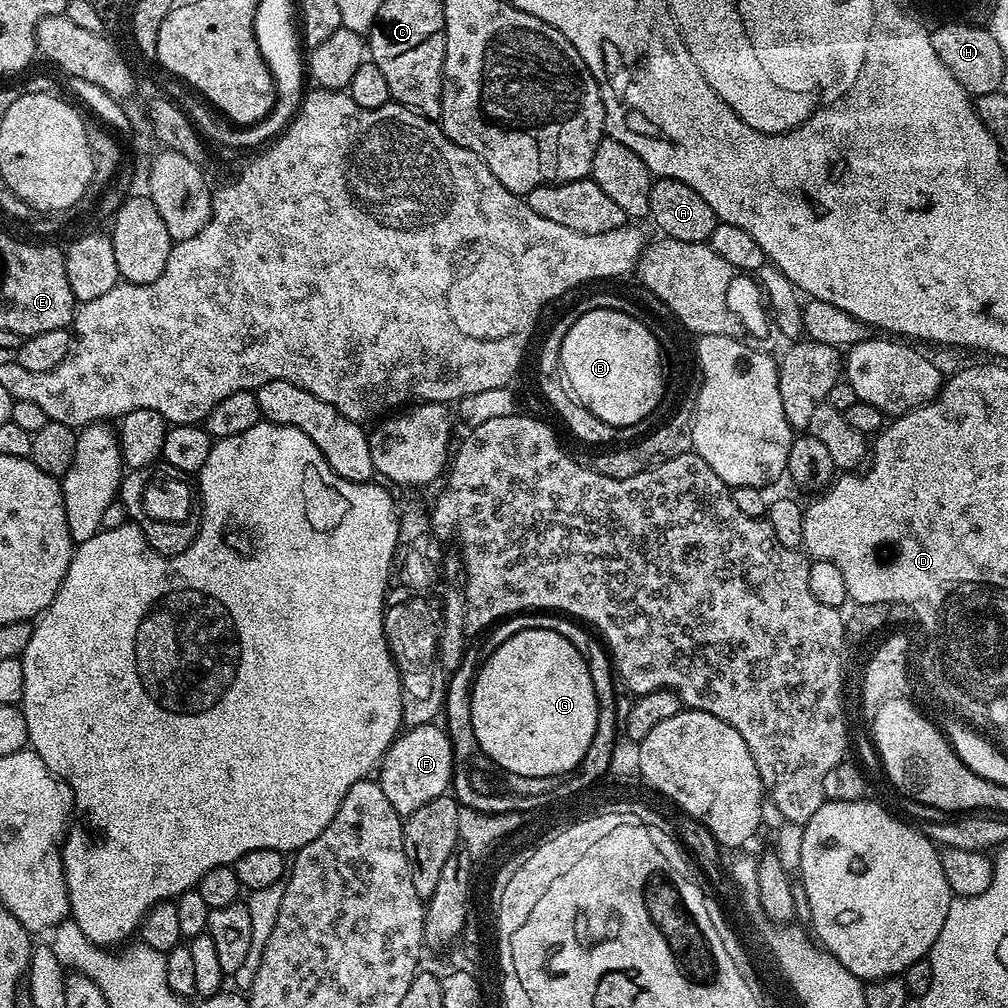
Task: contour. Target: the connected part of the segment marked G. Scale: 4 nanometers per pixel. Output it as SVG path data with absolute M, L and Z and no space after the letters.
M524 629L514 634L483 657L471 693L470 714L476 747L512 778L567 777L580 767L598 726L598 693L594 690L594 682L590 682L590 670L586 670L582 654L578 654L561 634L546 629Z

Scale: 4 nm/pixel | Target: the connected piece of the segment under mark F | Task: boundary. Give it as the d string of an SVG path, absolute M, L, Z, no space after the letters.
M439 723L423 724L401 731L378 765L378 783L382 794L386 794L390 806L394 806L394 810L401 818L408 817L431 799L436 799L449 791L452 760L454 753L451 738Z

